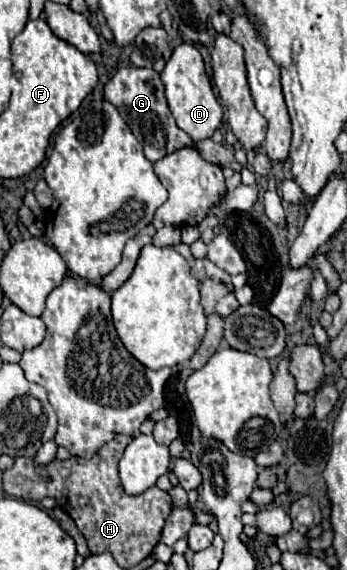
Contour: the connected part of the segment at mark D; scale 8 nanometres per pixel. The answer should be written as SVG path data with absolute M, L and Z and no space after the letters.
M190 43L178 45L172 51L172 57L168 59L160 77L162 77L162 83L166 87L166 99L168 99L170 111L176 119L176 125L180 129L184 129L192 137L192 141L212 137L212 133L222 123L222 105L218 103L218 99L212 91L212 85L210 85L210 79L206 75L200 51Z

